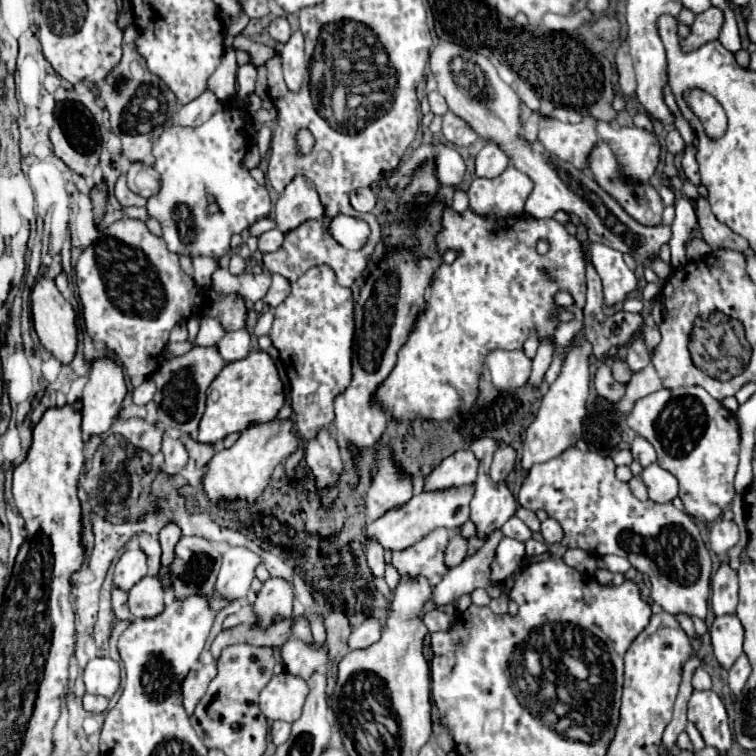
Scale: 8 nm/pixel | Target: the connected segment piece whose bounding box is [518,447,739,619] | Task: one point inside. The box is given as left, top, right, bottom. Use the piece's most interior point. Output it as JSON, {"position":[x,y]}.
{"position":[579,489]}

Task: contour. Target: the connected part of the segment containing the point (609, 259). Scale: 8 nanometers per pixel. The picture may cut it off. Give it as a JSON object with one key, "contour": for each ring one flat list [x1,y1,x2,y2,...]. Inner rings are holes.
{"contour":[[592,243,590,253,592,259,596,259,596,271,604,285,606,307,614,307,616,303,626,301,626,297,636,289,636,277,626,267,622,253,602,243]]}

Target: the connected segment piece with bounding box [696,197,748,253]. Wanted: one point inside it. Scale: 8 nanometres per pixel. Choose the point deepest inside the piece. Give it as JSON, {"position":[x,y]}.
{"position":[716,234]}

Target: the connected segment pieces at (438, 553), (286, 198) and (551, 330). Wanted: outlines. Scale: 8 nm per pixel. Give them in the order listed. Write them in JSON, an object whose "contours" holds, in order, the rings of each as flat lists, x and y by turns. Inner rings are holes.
{"contours":[[[434,529,416,545,392,553,392,565,400,575,406,577,426,577,432,587,440,583,440,579,448,573,444,563,444,551,450,543,448,529]],[[294,177,276,201,276,225,282,233,296,229,306,219,320,219,322,213,318,193,306,177]],[[444,207,442,229,436,235,436,247,440,255,446,251,456,251,458,257,454,263,442,263,436,269,430,283,430,299,414,321,412,333,398,353,398,363,374,393,374,401,384,411,390,411,390,417,396,423,414,421,418,417,448,421,454,413,472,409,476,403,480,375,484,371,484,357,490,351,522,349,532,331,536,331,540,341,554,341,556,325,560,323,558,313,566,311,556,305,554,295,558,291,570,293,578,309,582,309,586,303,584,249,580,241,556,219,508,217,508,221,502,219,498,223,488,223,486,217,480,217,470,209,458,213,452,207],[540,239,544,239,550,247,546,255,538,255,536,251,536,243]]]}

